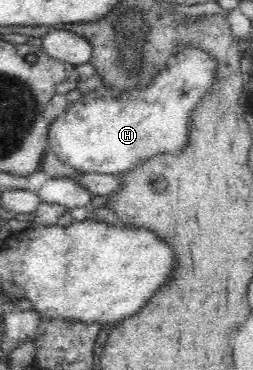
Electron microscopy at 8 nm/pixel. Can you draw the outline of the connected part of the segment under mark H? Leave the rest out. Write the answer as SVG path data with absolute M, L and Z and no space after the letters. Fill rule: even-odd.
M183 47L176 55L170 56L165 68L160 70L149 86L141 92L121 93L121 96L116 96L112 88L99 85L97 90L83 94L75 104L69 105L63 114L57 116L57 120L51 124L48 131L47 143L50 150L61 160L61 163L75 168L82 174L97 172L111 175L133 171L137 164L147 160L149 156L179 153L189 135L188 119L192 109L212 88L215 66L217 61L211 59L207 51Z

